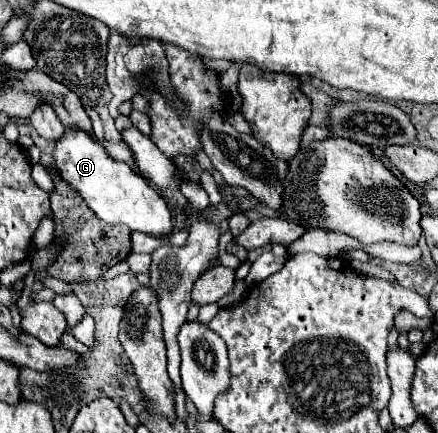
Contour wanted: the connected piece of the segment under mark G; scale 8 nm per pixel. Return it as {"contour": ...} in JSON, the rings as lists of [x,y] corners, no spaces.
{"contour":[[[79,129],[65,131],[61,141],[57,141],[55,167],[59,169],[61,177],[81,193],[89,209],[93,209],[103,221],[123,223],[131,231],[141,231],[159,239],[171,235],[173,215],[169,211],[167,201],[159,197],[159,193],[141,175],[133,173],[131,167],[111,161],[105,149],[95,143],[89,133],[83,133]]]}

